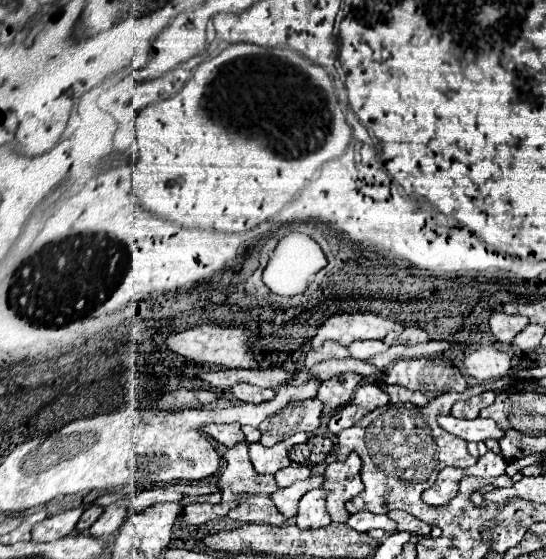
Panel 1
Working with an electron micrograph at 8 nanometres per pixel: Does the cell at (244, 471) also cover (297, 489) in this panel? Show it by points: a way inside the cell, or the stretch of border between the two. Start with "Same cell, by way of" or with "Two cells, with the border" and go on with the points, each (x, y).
Two cells, with the border (279, 487), (271, 495), (271, 499), (273, 499), (280, 514), (283, 514), (289, 521)

